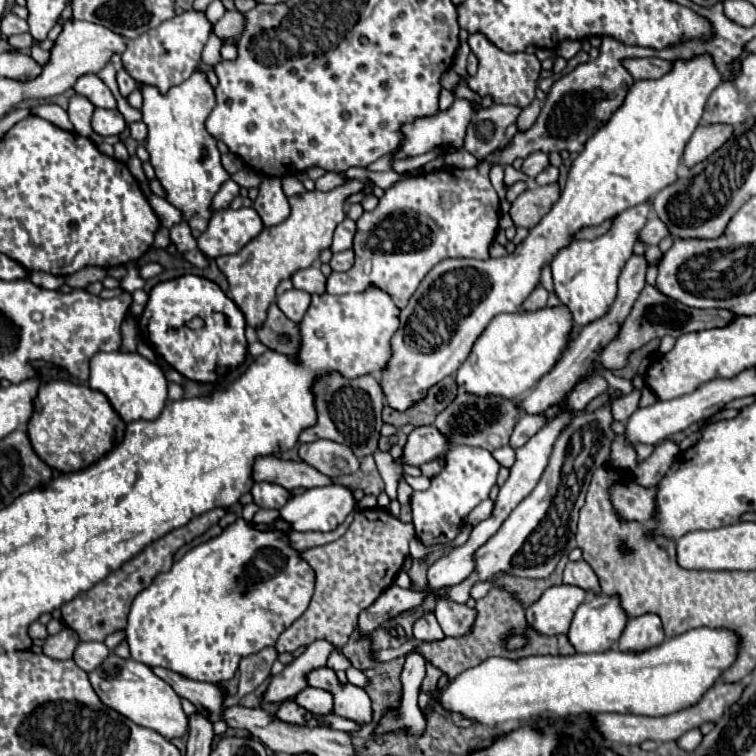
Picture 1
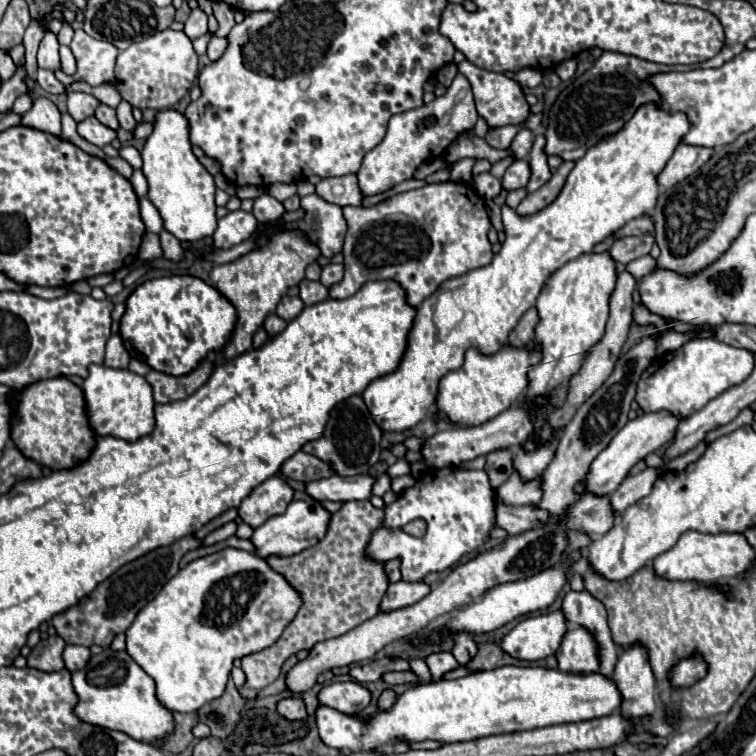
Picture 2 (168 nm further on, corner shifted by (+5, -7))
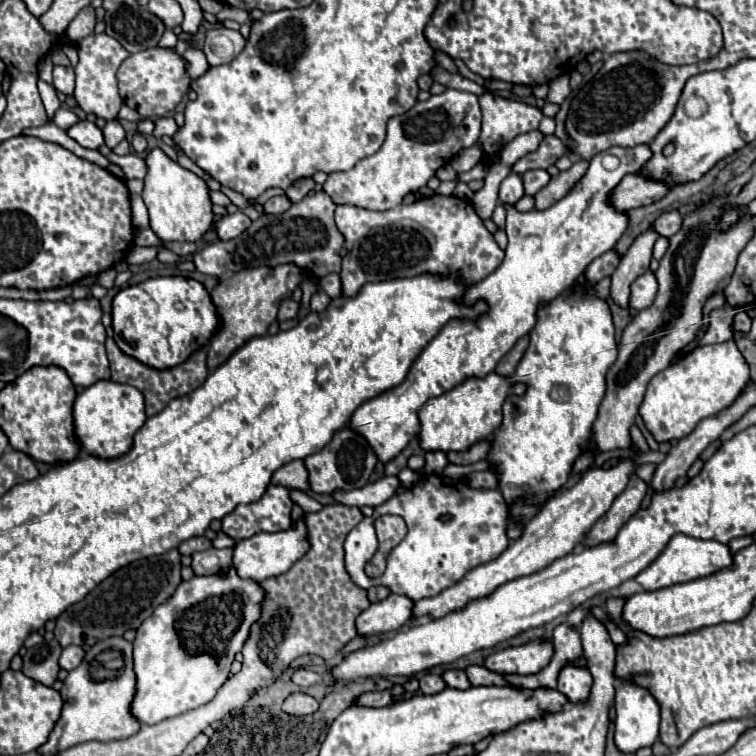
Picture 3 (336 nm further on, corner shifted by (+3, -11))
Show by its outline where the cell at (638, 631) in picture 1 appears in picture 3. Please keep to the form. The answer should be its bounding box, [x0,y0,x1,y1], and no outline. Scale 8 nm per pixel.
[614,681,660,753]

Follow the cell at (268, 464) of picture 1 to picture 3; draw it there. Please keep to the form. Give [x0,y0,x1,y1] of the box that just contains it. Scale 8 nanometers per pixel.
[332,477,400,507]

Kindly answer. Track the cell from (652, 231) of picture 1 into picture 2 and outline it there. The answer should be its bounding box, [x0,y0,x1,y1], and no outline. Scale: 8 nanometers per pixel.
[608,235,654,265]

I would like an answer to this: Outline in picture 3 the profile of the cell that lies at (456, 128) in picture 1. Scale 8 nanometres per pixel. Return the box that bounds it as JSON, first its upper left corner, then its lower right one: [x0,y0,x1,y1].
[324,89,480,211]

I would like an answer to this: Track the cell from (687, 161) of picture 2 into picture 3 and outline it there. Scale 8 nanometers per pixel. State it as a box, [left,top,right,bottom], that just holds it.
[610,173,670,211]

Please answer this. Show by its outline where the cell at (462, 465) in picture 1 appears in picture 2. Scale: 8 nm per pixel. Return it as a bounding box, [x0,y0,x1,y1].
[366,467,494,581]

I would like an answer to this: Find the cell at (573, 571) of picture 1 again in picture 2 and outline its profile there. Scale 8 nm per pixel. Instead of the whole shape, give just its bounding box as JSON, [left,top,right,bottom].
[562,591,618,679]

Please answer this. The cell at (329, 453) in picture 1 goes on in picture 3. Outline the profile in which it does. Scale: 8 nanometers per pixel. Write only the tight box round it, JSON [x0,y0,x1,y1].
[272,459,310,491]

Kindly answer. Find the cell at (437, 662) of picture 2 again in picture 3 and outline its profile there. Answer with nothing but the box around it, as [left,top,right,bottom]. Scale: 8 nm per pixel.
[442,669,470,689]

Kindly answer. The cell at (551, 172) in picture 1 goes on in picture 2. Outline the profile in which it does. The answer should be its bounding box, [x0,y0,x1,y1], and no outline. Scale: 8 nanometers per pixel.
[526,133,550,191]

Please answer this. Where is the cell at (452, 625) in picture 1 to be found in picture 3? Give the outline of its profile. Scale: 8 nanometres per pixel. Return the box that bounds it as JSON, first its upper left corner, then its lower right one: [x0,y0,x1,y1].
[466,665,506,685]

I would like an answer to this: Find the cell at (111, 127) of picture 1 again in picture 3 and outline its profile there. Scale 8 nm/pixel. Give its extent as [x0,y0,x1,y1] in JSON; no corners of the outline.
[68,119,104,149]

